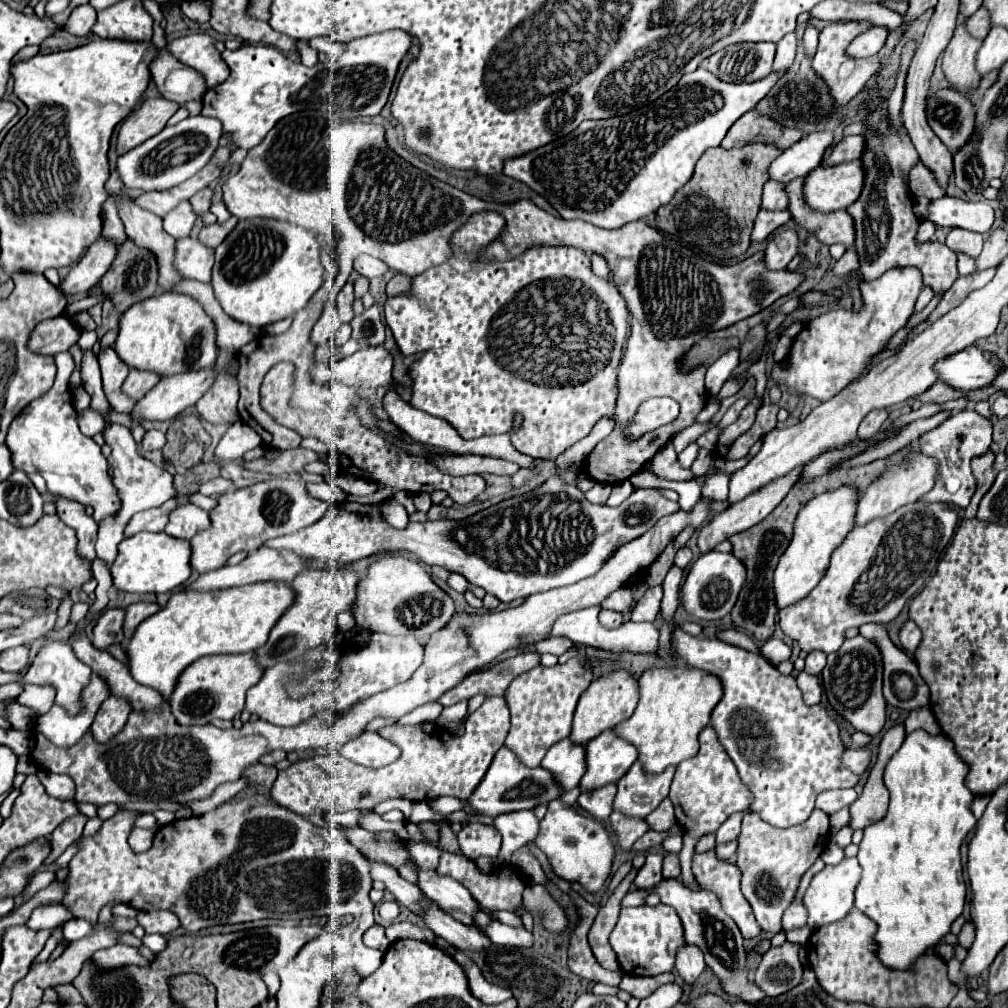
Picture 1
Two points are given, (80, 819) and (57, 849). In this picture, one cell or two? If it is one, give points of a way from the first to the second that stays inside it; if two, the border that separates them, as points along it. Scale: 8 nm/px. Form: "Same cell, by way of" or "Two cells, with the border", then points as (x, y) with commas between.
Same cell, by way of (76, 834)

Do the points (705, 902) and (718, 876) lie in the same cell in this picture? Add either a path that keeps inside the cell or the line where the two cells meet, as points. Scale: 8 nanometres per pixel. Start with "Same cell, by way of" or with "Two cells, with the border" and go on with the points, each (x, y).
Two cells, with the border (702, 889), (717, 895), (723, 912), (735, 921), (744, 939)

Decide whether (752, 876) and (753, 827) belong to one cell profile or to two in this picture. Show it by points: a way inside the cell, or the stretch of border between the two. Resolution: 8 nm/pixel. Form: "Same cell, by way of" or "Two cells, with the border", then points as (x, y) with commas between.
Same cell, by way of (755, 870)

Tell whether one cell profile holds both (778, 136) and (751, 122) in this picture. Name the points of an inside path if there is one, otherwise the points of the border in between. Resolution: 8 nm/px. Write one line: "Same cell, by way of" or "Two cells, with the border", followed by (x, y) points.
Same cell, by way of (766, 126)

